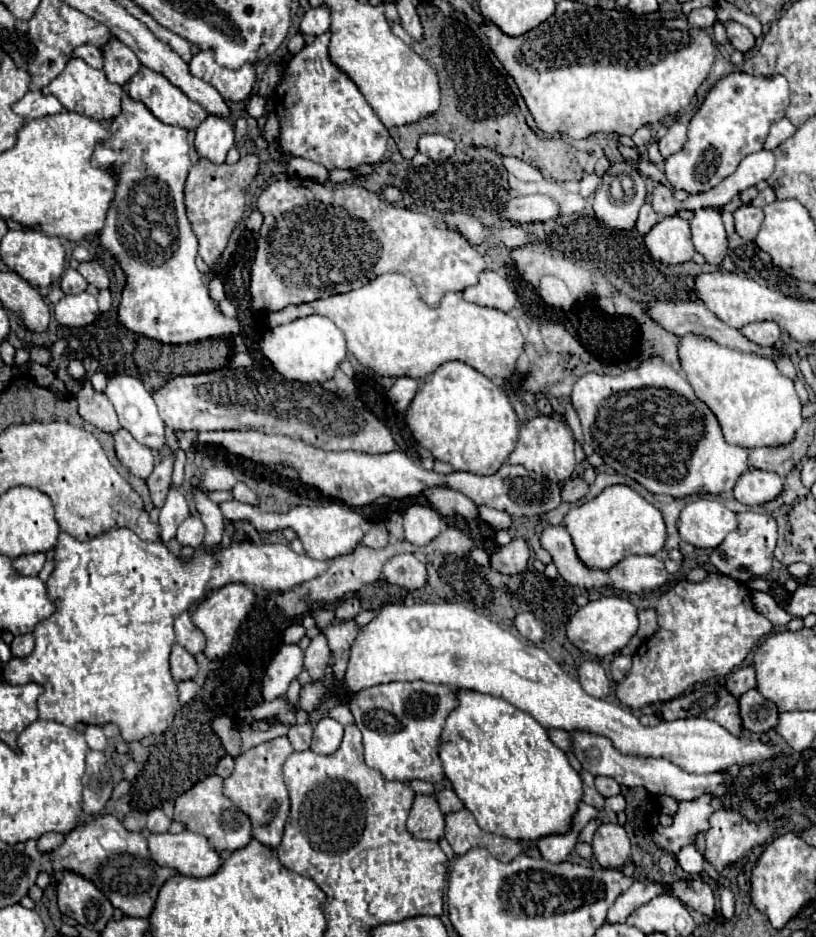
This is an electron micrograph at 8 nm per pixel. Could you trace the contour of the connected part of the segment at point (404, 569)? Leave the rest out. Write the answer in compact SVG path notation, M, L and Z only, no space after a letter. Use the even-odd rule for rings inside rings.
M396 554L384 564L382 574L390 584L406 590L416 590L426 584L426 566L414 554Z

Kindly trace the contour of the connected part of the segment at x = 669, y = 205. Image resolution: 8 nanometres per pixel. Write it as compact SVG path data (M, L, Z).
M658 184L650 196L650 206L660 214L660 216L670 216L676 214L680 208L680 202L672 196L670 188L666 188L664 184Z

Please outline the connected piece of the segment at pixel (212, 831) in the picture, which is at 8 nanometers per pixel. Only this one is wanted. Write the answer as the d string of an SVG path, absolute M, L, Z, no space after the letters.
M208 776L202 782L198 782L196 786L192 786L188 792L184 792L182 796L176 798L174 804L174 820L182 822L186 826L186 830L206 836L210 846L216 852L234 852L244 848L252 834L250 834L250 818L232 802L224 796L222 792L224 788L224 780L220 776Z

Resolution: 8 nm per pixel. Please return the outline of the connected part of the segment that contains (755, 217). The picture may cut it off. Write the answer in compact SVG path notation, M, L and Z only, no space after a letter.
M744 204L740 206L736 212L734 212L734 226L736 226L736 232L752 242L760 230L760 224L764 220L764 214L762 214L762 208L756 208L752 204Z

